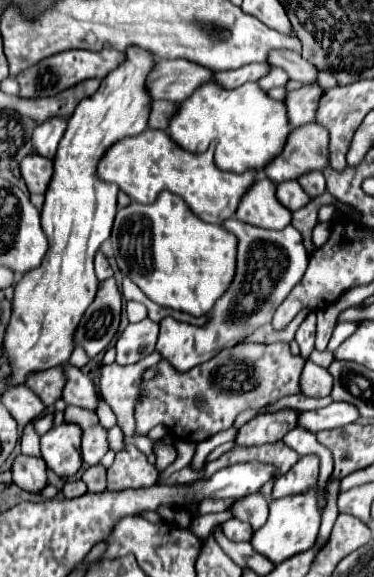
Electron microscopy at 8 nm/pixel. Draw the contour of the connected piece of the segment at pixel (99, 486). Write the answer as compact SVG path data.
M101 464L97 466L89 466L83 472L83 482L87 484L89 492L103 492L105 490L105 468Z

